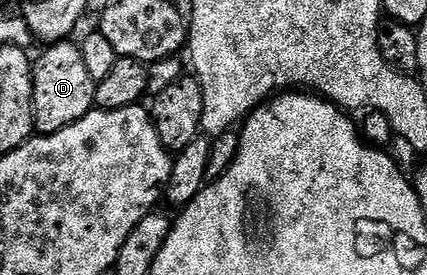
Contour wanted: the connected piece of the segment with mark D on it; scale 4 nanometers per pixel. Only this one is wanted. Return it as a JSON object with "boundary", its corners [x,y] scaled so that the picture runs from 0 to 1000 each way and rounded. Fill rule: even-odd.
{"boundary":[[[178,149],[129,153],[103,171],[105,200],[77,233],[82,305],[82,378],[77,382],[77,455],[89,491],[126,487],[166,451],[176,451],[220,396],[227,302],[204,265],[194,233],[194,189]]]}

